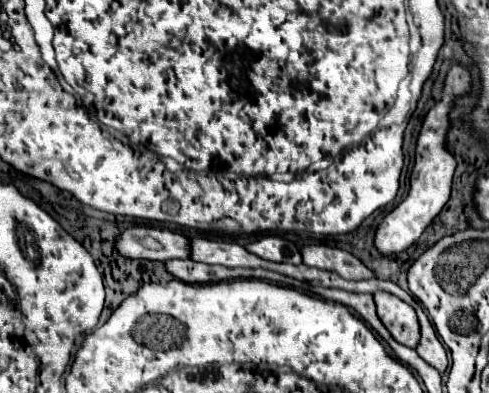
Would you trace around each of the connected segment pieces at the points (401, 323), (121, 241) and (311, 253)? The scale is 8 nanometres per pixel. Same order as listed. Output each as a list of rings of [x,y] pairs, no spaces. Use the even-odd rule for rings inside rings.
[[[376,291],[374,301],[376,301],[378,317],[382,319],[382,323],[390,331],[390,335],[406,347],[416,347],[418,339],[420,339],[416,311],[408,303],[404,303],[402,299],[398,299],[396,295],[390,295],[386,291]]]
[[[132,225],[126,227],[114,243],[116,251],[126,259],[148,259],[148,261],[166,261],[166,259],[188,259],[188,239],[180,233],[168,229],[156,229],[150,225]]]
[[[304,245],[300,249],[302,263],[318,269],[328,269],[338,273],[344,279],[372,279],[374,273],[362,265],[360,259],[356,259],[352,253],[326,247],[326,245]]]

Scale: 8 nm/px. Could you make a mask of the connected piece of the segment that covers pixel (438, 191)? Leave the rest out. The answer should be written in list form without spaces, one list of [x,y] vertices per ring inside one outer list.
[[[454,65],[446,77],[446,87],[444,87],[444,97],[440,105],[434,107],[434,111],[428,111],[422,129],[418,133],[416,141],[416,157],[414,157],[414,169],[410,175],[410,191],[408,197],[392,211],[388,213],[382,223],[378,225],[374,233],[374,247],[380,251],[380,255],[392,255],[406,251],[412,243],[420,239],[424,229],[432,223],[432,219],[442,211],[446,201],[450,199],[450,185],[452,185],[452,175],[456,169],[456,159],[446,151],[446,113],[450,111],[450,105],[456,97],[464,95],[470,91],[470,73],[466,67]]]

